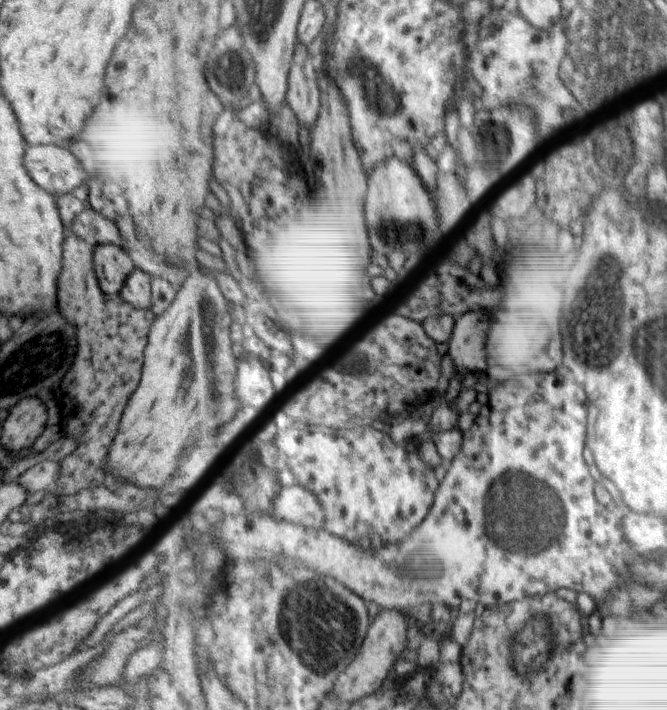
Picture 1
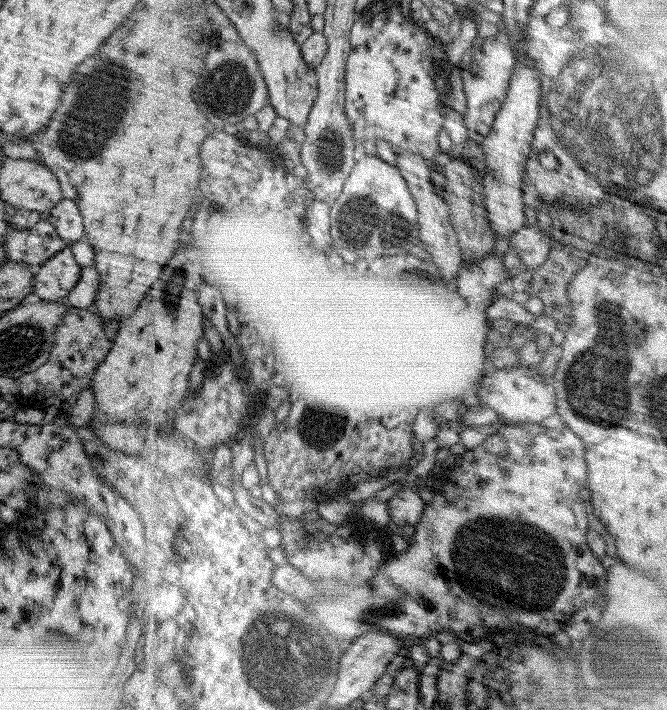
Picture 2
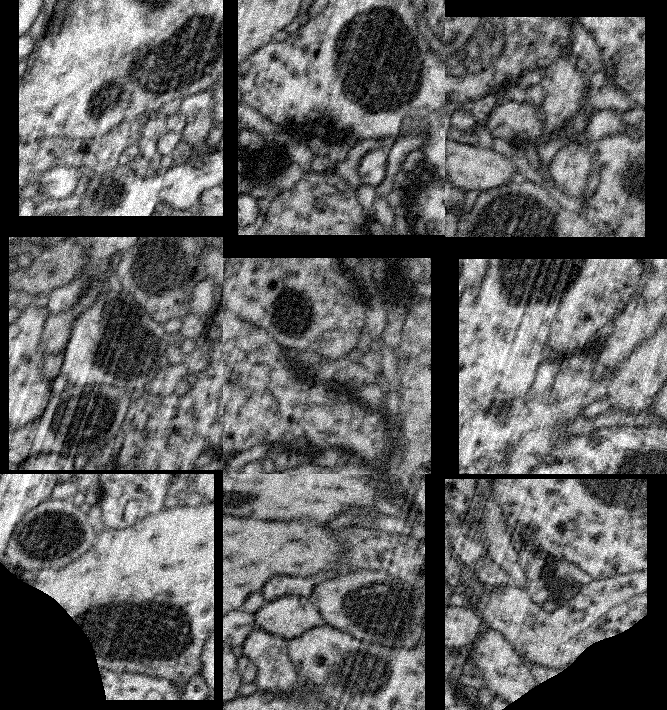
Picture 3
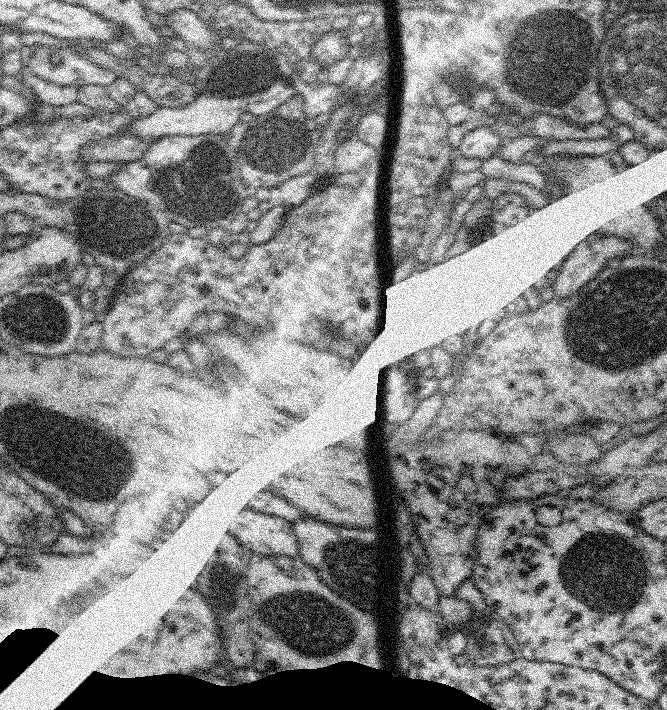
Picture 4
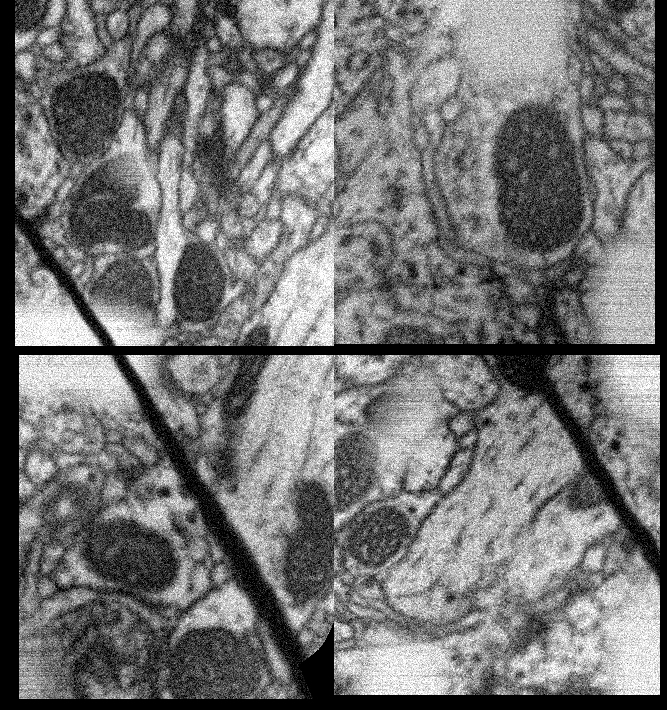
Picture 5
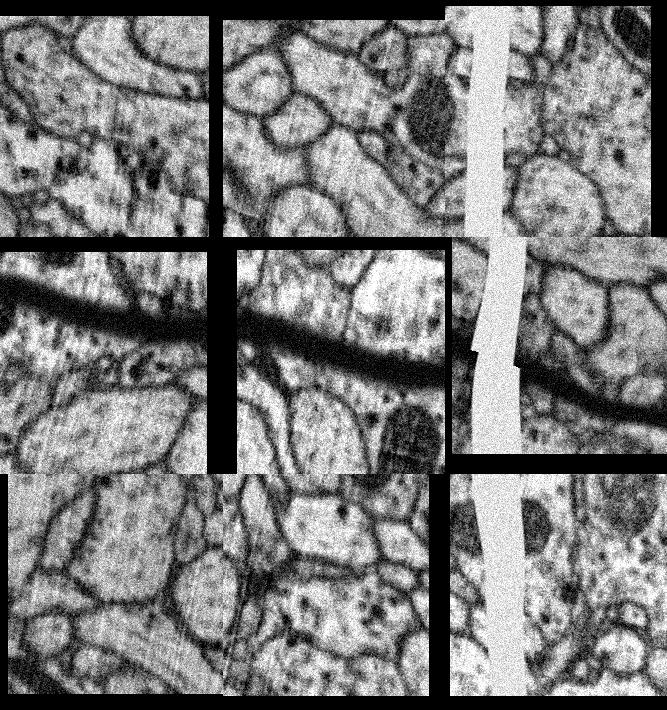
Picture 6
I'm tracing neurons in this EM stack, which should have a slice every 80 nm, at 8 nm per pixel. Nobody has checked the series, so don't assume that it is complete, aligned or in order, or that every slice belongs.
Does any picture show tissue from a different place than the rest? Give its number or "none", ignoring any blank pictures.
6

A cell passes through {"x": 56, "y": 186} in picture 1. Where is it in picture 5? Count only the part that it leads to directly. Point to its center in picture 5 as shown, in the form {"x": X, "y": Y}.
{"x": 465, "y": 382}

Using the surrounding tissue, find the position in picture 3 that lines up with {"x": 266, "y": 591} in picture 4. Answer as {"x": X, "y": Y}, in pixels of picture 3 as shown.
{"x": 313, "y": 665}

